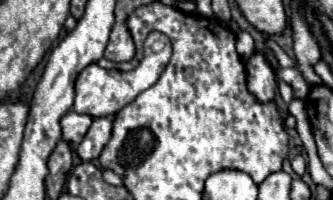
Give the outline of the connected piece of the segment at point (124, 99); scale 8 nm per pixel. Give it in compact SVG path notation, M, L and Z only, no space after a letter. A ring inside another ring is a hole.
M150 32L148 34L148 44L146 44L146 54L144 54L144 58L140 60L140 64L134 70L118 72L118 70L104 70L98 64L86 66L80 72L80 76L76 78L76 98L74 98L72 110L78 112L78 114L88 114L92 118L116 114L120 108L130 104L140 92L144 92L146 88L150 88L150 86L154 86L158 82L160 74L168 66L170 56L172 56L170 40L160 32Z

